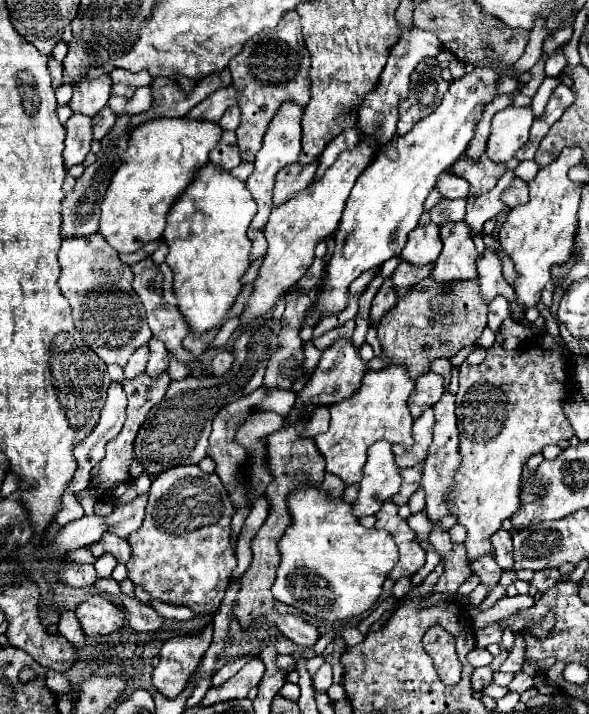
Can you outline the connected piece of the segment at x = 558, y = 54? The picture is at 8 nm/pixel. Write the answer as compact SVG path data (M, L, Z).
M556 50L548 60L546 60L546 76L560 76L566 66L566 56L562 50Z

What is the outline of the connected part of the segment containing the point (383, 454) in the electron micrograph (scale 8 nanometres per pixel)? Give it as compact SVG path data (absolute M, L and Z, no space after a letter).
M376 442L368 448L368 460L362 470L358 500L354 502L354 514L358 518L376 514L382 504L400 492L400 466L396 466L396 454L390 442Z

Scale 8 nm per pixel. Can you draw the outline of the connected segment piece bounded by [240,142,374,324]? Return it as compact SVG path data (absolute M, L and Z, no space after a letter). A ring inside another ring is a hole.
M360 142L352 152L342 152L340 158L326 170L326 174L318 182L310 184L306 190L298 192L294 198L286 200L282 206L276 206L272 210L270 220L264 226L268 250L264 254L262 268L254 282L254 292L246 304L246 310L240 316L244 318L242 320L244 324L266 314L278 302L280 294L284 294L286 288L296 284L304 276L304 272L310 268L314 260L314 246L336 232L340 214L344 210L344 202L348 200L348 194L356 178L372 162L374 158L372 152L374 152L372 142Z

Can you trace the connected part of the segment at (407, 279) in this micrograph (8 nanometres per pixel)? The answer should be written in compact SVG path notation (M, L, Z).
M400 262L392 276L392 284L398 290L398 294L402 296L406 290L410 290L420 280L424 280L432 272L432 266L434 266L434 262L430 262L428 266L412 266L410 262Z

